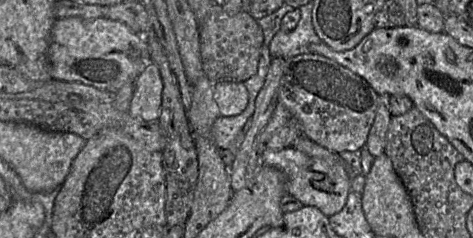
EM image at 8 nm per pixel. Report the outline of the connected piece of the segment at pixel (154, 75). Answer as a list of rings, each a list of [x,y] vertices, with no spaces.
[[[150,62],[133,82],[134,92],[128,113],[147,122],[158,121],[163,91],[160,69]]]

